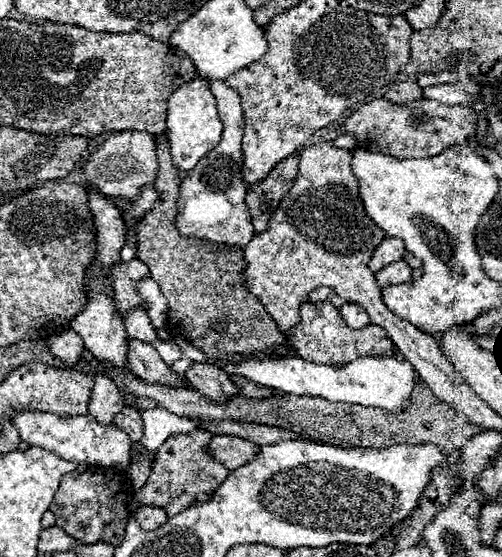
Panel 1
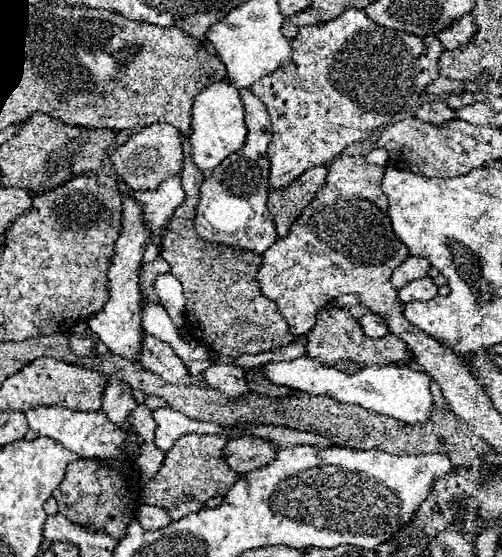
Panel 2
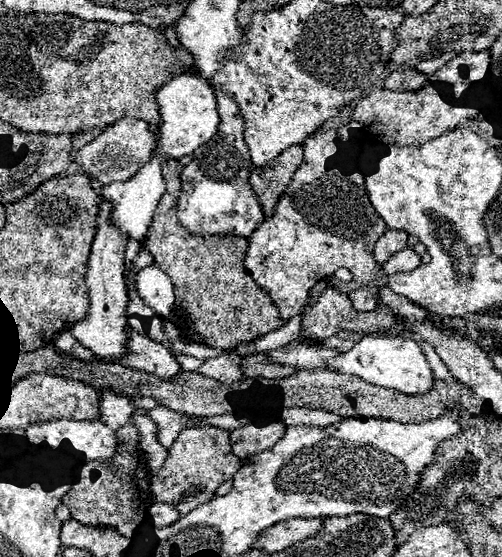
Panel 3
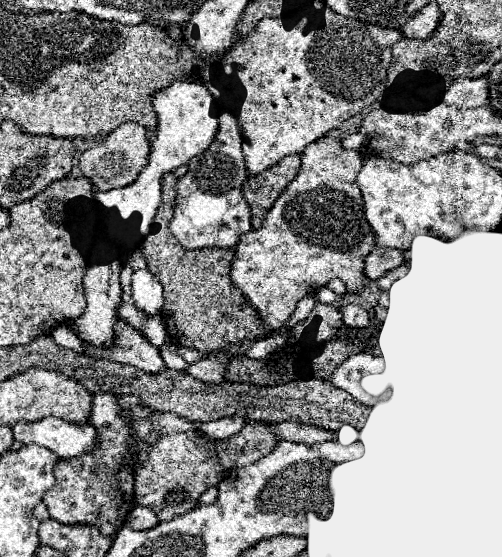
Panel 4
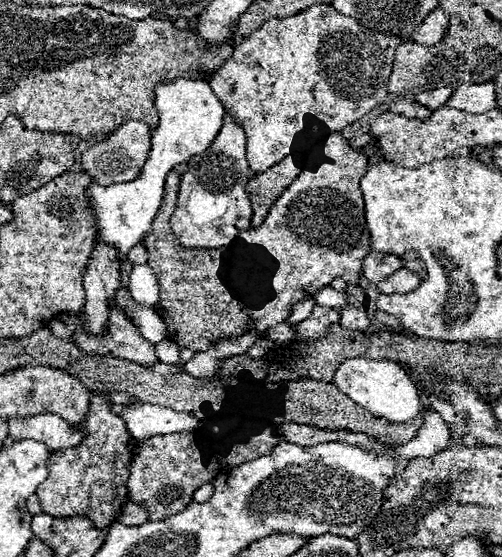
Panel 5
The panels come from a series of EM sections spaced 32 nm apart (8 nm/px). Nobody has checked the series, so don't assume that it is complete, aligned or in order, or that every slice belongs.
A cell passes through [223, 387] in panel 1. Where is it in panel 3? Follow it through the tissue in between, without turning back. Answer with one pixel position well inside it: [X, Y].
[226, 369]

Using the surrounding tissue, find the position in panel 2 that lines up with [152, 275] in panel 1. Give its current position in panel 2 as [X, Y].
[174, 275]

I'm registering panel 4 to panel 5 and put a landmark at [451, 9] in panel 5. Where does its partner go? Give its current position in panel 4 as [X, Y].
[444, 4]

